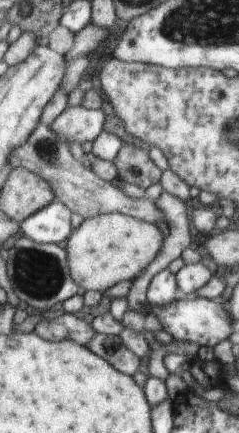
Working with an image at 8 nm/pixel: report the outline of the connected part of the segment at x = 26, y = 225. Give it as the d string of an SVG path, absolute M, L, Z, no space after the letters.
M54 199L50 205L20 223L20 232L39 244L64 245L73 231L71 215L70 207Z

